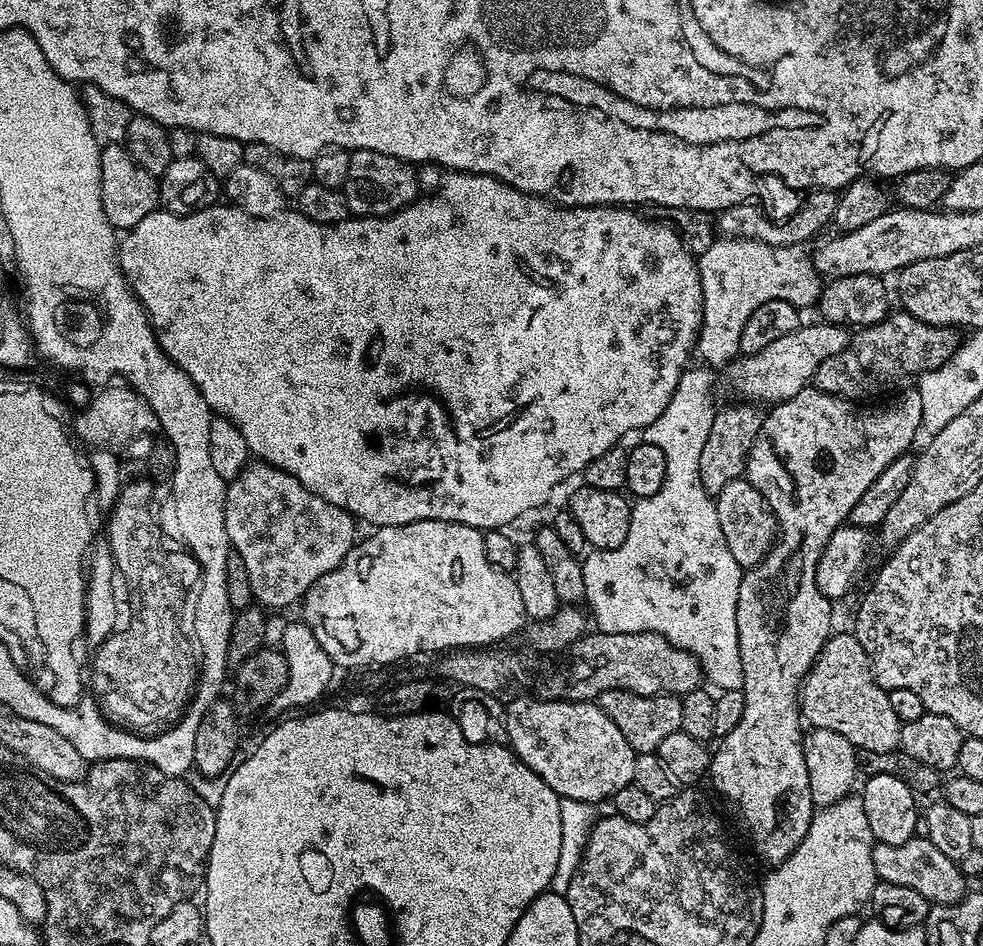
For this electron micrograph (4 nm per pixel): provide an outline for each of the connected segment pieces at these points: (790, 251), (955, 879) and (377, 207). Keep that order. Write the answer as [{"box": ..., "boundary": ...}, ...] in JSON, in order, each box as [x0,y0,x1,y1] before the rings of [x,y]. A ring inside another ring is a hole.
[{"box":[695,238,822,370],"boundary":[[[717,238],[710,246],[710,250],[703,252],[698,258],[700,266],[700,281],[702,282],[702,322],[700,323],[700,337],[696,340],[695,355],[701,356],[703,363],[713,370],[723,369],[732,363],[733,359],[741,355],[740,339],[742,326],[746,326],[746,318],[758,310],[765,302],[790,302],[794,307],[807,310],[815,305],[820,298],[822,277],[816,271],[811,255],[803,247],[791,244],[785,248],[775,248],[766,242],[757,240],[733,240],[731,238]]]},{"box":[872,835,966,905],"boundary":[[[915,835],[912,839],[902,842],[902,846],[877,843],[872,849],[872,857],[874,870],[880,880],[894,882],[898,886],[910,886],[910,890],[918,890],[918,894],[922,894],[922,898],[926,898],[929,905],[953,904],[966,894],[966,877],[960,871],[959,863],[946,858],[946,854],[942,854],[942,850],[934,846],[934,842],[923,836]]]},{"box":[342,148,420,217],"boundary":[[[357,148],[352,152],[342,191],[346,206],[353,217],[392,216],[417,199],[420,187],[416,168],[407,160],[399,160],[378,150]]]}]

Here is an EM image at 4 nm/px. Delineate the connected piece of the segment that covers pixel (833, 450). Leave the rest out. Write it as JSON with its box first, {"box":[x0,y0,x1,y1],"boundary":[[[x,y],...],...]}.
{"box":[710,386,922,866],"boundary":[[[815,386],[806,387],[798,394],[794,394],[794,398],[784,400],[781,404],[775,405],[765,415],[762,422],[762,430],[758,430],[758,438],[754,438],[754,446],[748,455],[746,478],[764,495],[766,502],[772,507],[772,512],[776,516],[778,525],[778,535],[772,549],[740,577],[736,622],[738,628],[738,649],[741,654],[742,664],[742,691],[744,693],[742,719],[738,721],[738,726],[734,726],[734,730],[730,730],[730,734],[726,734],[719,741],[720,749],[715,749],[712,752],[710,781],[712,780],[713,786],[740,811],[740,816],[744,819],[744,824],[748,827],[749,834],[752,835],[752,844],[756,847],[757,854],[762,859],[769,860],[769,865],[772,866],[782,863],[787,856],[794,854],[798,842],[802,842],[802,838],[806,838],[806,830],[810,826],[814,815],[810,777],[807,773],[806,759],[803,758],[805,733],[802,729],[800,730],[800,724],[802,725],[800,686],[808,677],[808,672],[814,666],[814,662],[819,658],[820,651],[824,648],[824,643],[828,641],[828,637],[833,635],[834,632],[834,627],[832,628],[832,608],[834,608],[834,604],[833,601],[824,597],[822,590],[818,590],[816,585],[816,567],[822,558],[826,542],[830,542],[830,534],[834,534],[834,530],[841,528],[845,521],[848,520],[850,510],[854,510],[854,502],[858,502],[858,498],[862,498],[862,493],[868,489],[870,482],[874,482],[874,478],[878,478],[878,474],[882,474],[882,470],[886,470],[886,466],[890,466],[890,462],[894,462],[899,456],[903,456],[909,451],[908,447],[915,442],[916,435],[922,432],[922,401],[916,386],[910,386],[892,404],[884,404],[881,408],[863,407],[866,407],[863,403],[845,400],[842,396],[831,396],[825,392],[819,392]]]}

